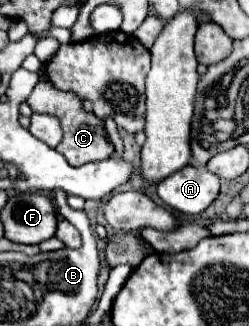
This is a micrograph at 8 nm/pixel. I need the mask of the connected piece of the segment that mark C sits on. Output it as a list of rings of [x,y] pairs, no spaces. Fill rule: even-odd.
[[[39,81],[29,95],[27,103],[34,113],[57,115],[63,127],[63,141],[55,147],[69,163],[89,163],[89,161],[103,161],[109,159],[113,153],[113,143],[107,137],[105,123],[95,117],[93,113],[85,113],[83,105],[73,93],[55,89],[49,81]]]

